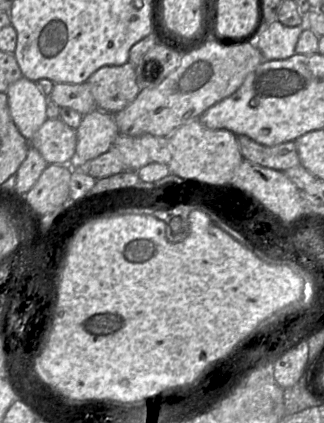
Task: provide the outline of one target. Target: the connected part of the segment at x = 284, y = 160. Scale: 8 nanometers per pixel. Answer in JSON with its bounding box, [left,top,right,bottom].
[237,136,300,171]

